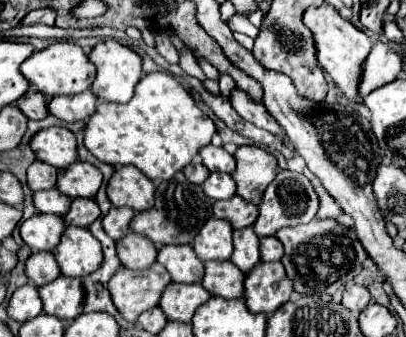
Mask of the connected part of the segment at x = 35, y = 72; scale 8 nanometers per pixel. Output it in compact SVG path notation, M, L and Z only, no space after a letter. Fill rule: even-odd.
M57 41L49 47L45 47L43 51L33 53L29 59L25 59L25 63L19 67L19 71L29 81L29 85L35 87L39 93L43 93L47 99L51 99L55 95L83 93L95 81L95 67L93 67L93 63L89 63L87 53L79 45L67 43L67 41Z

